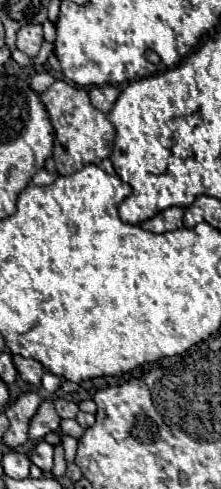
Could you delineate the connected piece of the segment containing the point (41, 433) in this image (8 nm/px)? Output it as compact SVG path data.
M44 400L38 408L38 412L34 414L34 418L30 420L30 430L28 430L28 438L30 440L42 440L48 432L58 430L60 428L60 416L56 414L54 402L52 400Z

